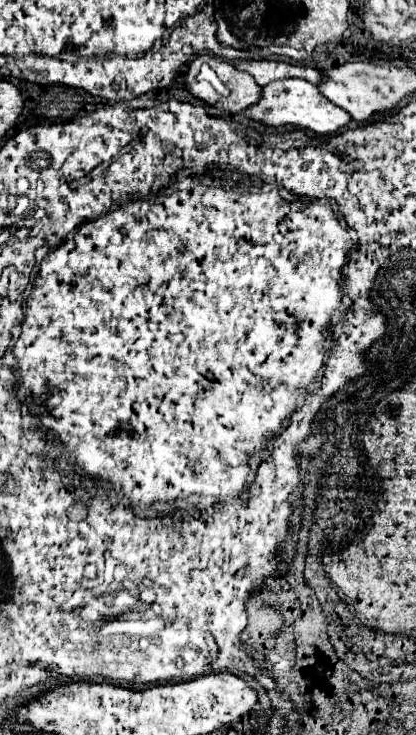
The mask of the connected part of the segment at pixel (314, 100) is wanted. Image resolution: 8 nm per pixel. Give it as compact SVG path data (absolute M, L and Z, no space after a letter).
M278 79L276 83L270 83L270 85L262 87L262 95L260 95L258 103L250 105L250 109L246 109L244 115L248 119L260 123L260 125L266 125L266 127L294 125L294 127L310 129L318 135L336 133L338 129L346 127L352 121L352 117L346 111L328 103L328 99L324 99L320 95L318 87L304 81L304 79Z

